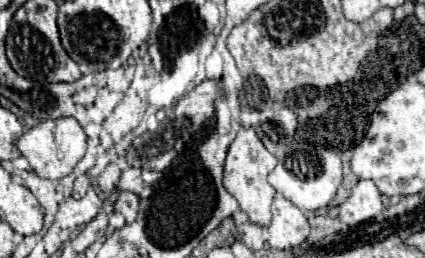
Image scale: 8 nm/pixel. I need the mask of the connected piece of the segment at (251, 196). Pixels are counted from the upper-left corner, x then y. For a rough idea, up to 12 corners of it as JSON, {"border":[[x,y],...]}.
{"border":[[254,128],[226,156],[224,188],[252,224],[268,226],[276,158]]}

